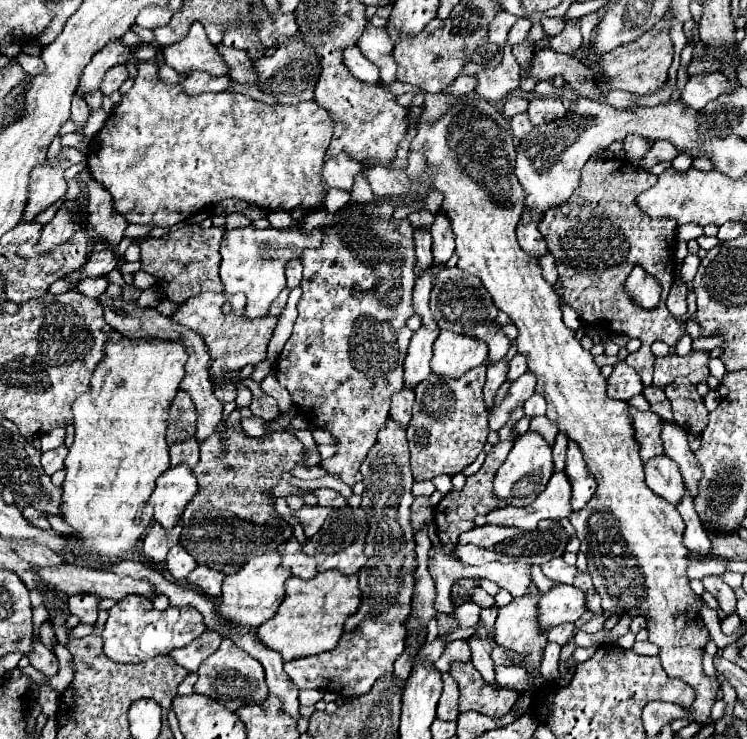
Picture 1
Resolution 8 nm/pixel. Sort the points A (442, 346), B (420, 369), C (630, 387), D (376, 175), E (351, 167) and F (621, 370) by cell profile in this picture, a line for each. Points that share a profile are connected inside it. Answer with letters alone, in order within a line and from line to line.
A
B
C F
D
E

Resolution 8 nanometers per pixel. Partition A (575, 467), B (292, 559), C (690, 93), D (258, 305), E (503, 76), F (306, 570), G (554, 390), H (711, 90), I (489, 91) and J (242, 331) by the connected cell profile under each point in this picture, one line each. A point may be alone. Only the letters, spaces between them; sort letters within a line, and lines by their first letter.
A
B F
C H
D
E I
G
J

